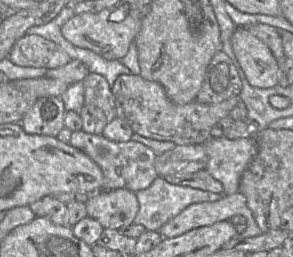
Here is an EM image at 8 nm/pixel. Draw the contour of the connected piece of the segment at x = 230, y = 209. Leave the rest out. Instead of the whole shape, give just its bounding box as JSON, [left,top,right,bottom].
[159,192,261,238]

